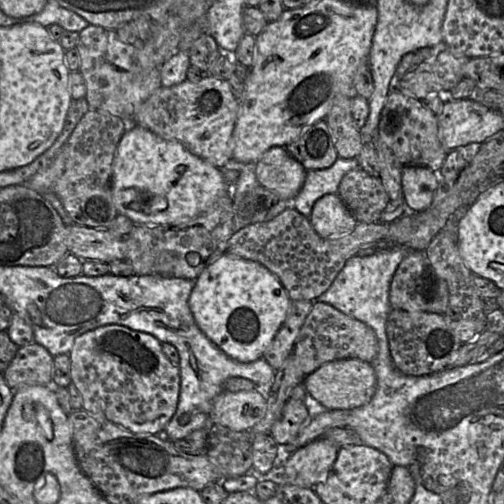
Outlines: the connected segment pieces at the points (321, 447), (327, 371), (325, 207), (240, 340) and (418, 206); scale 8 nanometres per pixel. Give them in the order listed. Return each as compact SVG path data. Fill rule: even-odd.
M319 437L295 450L285 461L284 471L291 484L314 489L333 466L339 446Z
M358 359L333 360L305 376L306 392L328 410L350 410L370 402L376 392L377 378L373 366Z
M327 194L313 205L309 221L322 238L338 239L351 233L357 220L338 194Z
M224 253L195 279L188 304L200 330L226 355L247 363L264 356L274 336L284 323L291 299L278 277L262 264Z
M403 166L401 185L407 210L424 212L432 204L438 188L438 173L417 166Z

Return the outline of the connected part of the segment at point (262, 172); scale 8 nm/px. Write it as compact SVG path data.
M273 146L254 164L258 183L291 201L302 188L307 170L285 147Z

